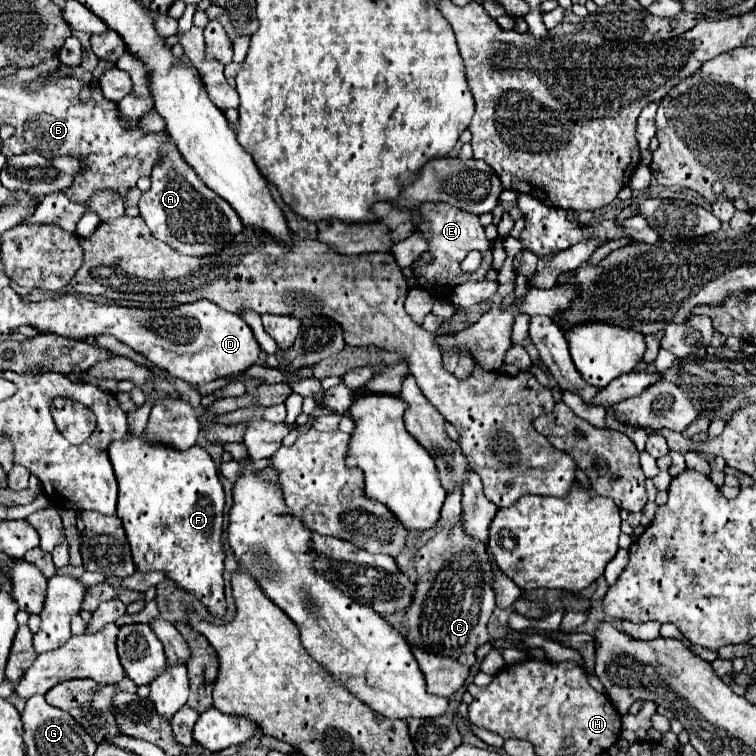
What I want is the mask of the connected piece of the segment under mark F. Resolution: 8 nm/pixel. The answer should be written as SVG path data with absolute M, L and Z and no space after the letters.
M128 432L124 440L114 440L108 446L108 456L118 480L118 518L124 524L126 538L132 548L136 570L160 570L180 588L192 592L204 602L212 616L224 616L224 548L222 548L222 516L224 516L224 490L218 470L206 448L194 444L188 450L174 450L170 444L152 442L144 434Z

